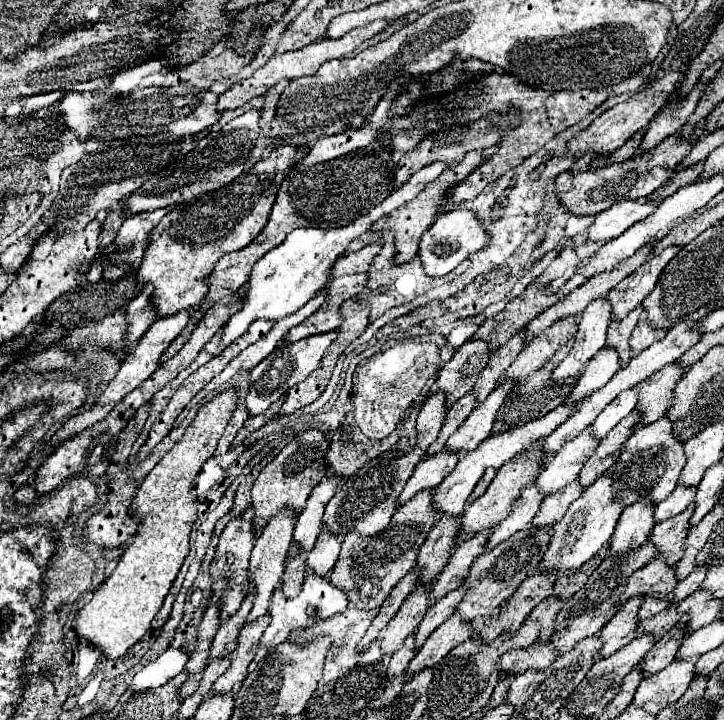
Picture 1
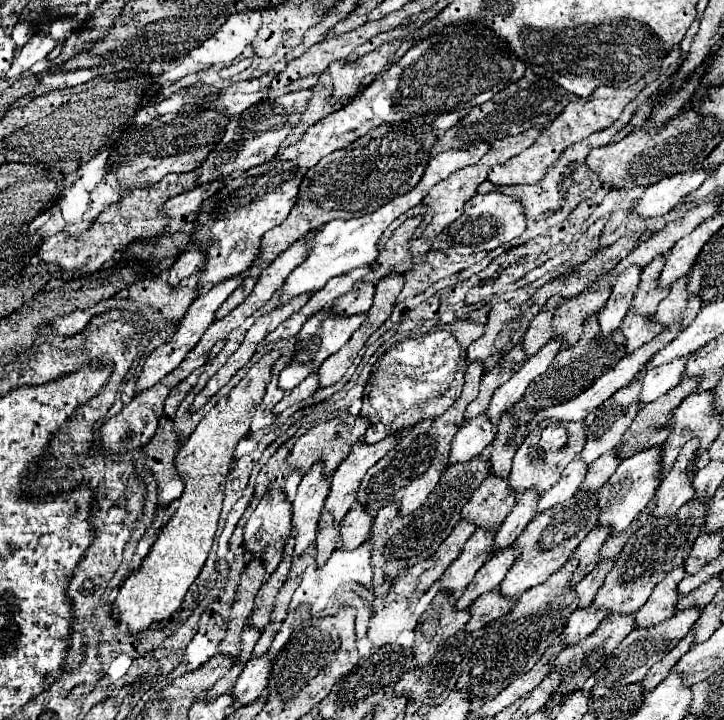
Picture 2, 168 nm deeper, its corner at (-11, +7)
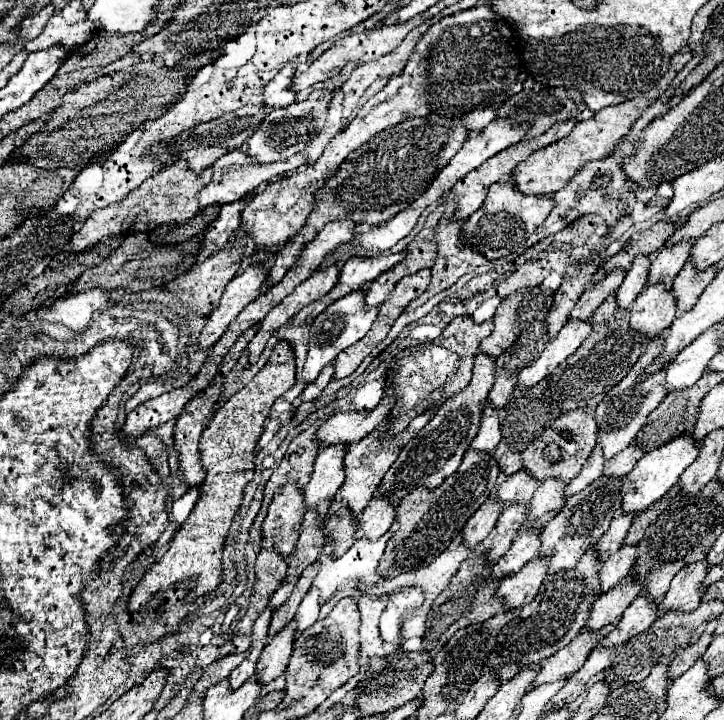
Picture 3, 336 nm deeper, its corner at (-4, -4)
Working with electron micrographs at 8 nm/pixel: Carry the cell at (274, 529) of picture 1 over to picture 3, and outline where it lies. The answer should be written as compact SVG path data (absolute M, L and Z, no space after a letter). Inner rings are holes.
M326 447L318 453L314 471L306 487L302 487L304 507L316 509L318 521L326 517L326 511L344 481L344 447Z

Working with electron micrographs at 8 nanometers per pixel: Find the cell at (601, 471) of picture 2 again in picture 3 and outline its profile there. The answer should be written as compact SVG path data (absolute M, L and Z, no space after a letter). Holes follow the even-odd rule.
M630 445L624 451L620 451L616 457L606 459L604 463L604 477L622 477L628 471L632 471L636 459L640 459L644 455L644 451L638 445Z

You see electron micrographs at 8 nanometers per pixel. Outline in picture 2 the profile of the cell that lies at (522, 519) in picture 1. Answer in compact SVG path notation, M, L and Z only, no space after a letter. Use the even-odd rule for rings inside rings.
M575 458L571 464L567 464L561 480L559 480L551 490L543 492L537 510L543 512L543 510L553 508L555 504L565 502L567 498L571 498L571 496L579 490L581 482L583 482L583 476L587 474L587 468L589 468L589 466L587 466L581 458Z

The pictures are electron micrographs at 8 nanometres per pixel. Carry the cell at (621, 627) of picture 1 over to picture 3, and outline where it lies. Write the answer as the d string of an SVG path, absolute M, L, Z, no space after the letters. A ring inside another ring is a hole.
M692 563L684 569L680 569L672 583L668 593L664 595L664 599L658 603L660 615L668 613L668 611L692 611L700 605L702 593L704 589L700 589L700 583L704 579L704 575L708 573L708 567L704 567L704 563Z

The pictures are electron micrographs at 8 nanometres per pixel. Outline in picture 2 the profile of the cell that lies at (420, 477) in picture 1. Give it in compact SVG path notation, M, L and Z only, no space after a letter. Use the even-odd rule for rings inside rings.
M481 414L473 420L469 420L455 436L453 444L451 444L451 464L457 462L465 462L471 460L473 456L479 456L481 450L485 446L489 446L495 440L495 430L493 430L493 422Z

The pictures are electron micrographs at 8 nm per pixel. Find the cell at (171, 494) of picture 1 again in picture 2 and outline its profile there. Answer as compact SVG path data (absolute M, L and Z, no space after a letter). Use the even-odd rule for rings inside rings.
M271 350L269 354L265 354L245 374L245 378L205 414L189 440L181 446L175 460L179 476L185 478L185 490L179 508L163 528L159 540L153 544L141 568L125 580L113 602L113 606L119 608L119 622L123 622L131 634L147 628L157 620L169 618L181 606L193 580L201 574L217 532L227 474L231 472L231 466L235 462L233 452L239 440L249 434L251 418L265 396L267 384L271 382L273 364L279 358L281 350Z

